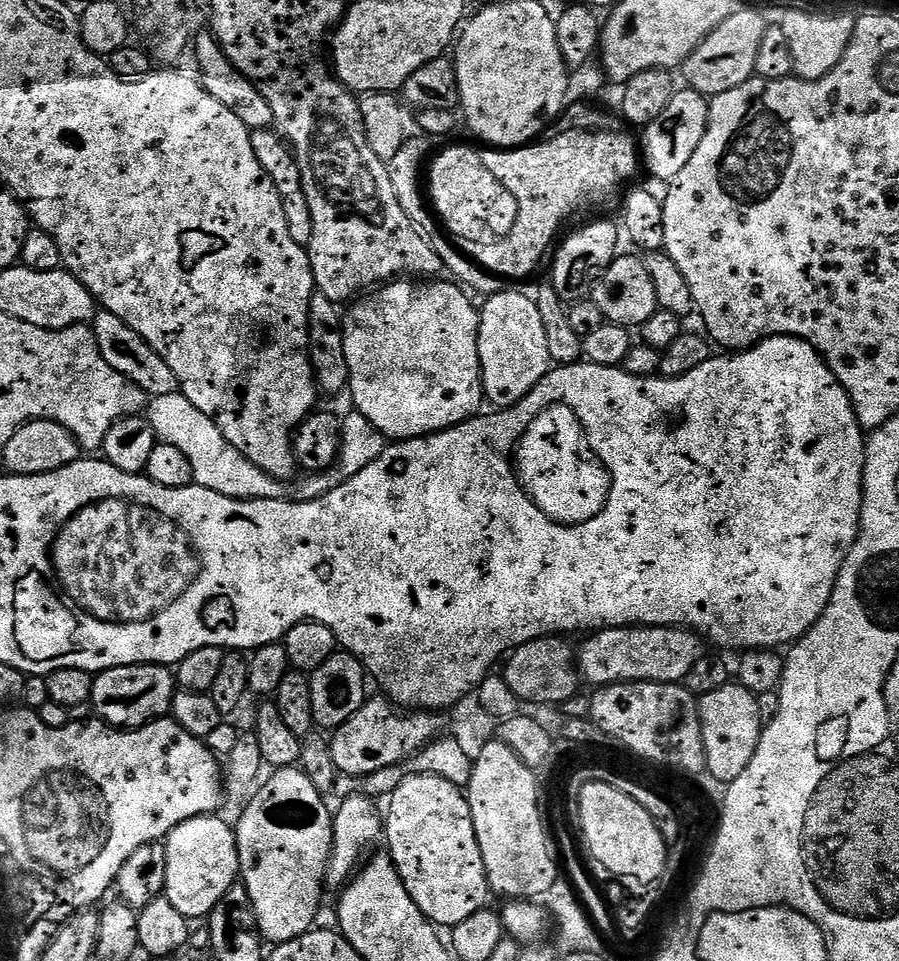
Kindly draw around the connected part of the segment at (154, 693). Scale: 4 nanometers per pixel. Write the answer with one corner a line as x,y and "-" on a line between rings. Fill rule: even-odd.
135,664
108,668
94,679
91,705
95,715
113,728
141,728
151,720
167,717
172,711
172,697
176,695
176,677
162,664

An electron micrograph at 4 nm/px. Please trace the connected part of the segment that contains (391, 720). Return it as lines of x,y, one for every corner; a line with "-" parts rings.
379,699
365,700
354,718
331,733
332,745
328,752
332,755
332,764
339,775
365,776
395,764
404,764
445,731
444,720
440,717
443,715
428,710
398,710
391,700

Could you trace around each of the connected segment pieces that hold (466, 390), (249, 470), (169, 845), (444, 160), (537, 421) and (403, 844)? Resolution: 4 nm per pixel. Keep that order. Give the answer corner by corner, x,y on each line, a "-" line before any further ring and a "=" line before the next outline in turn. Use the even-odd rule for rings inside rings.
397,278
353,303
343,317
348,388
356,403
355,411
363,414
385,438
399,442
445,432
473,419
481,411
480,404
485,403
478,358
480,313
477,305
472,305
473,297
459,283
451,283
447,284
444,278
431,282
=
180,392
151,397
146,409
146,419
150,422
150,426
154,426
154,434
159,443
175,446
178,450
182,450
182,454
186,454
186,458
194,470
194,483
198,486
202,486
206,490
214,490
226,498
235,500
285,499
285,485
270,474
266,474
258,466
254,466
254,462
250,462
250,458
246,458
238,449
230,446
230,442
226,442
226,434
222,434
222,430
218,430
216,421
206,414
202,414
202,410
198,410
198,406
194,406
194,402
190,402
=
219,815
199,816
182,822
174,831
166,837
165,860
166,882
163,895
190,922
203,921
216,906
228,899
228,892
237,883
240,875
240,863
238,862
238,848
236,846
236,834
231,823
219,820
=
448,148
434,160
426,176
426,188
439,223
443,227
445,224
468,246
505,240
510,230
514,230
514,222
518,222
518,202
514,194
510,194
510,190
506,190
490,170
486,170
480,152
472,148
=
552,404
542,410
542,414
534,418
526,434
520,440
512,440
512,448
508,448
508,476
512,476
512,484
520,484
524,493
558,524
590,522
606,506
612,489
611,476
578,427
576,416
565,404
=
408,774
405,775
403,782
390,793
388,802
388,812
386,808
386,840
388,836
388,848
386,848
386,852
387,855
392,857
394,866
402,878
402,882
406,886
410,898
414,898
418,910
422,910
422,914
426,919
444,930
451,930
458,922
466,922
466,918
470,918
470,914
478,914
478,910
482,910
489,903
488,896
490,897
490,889
488,887
488,875
482,862
482,850
478,846
478,838
474,834
474,822
470,814
470,806
468,805
465,789
454,782
446,782
446,778

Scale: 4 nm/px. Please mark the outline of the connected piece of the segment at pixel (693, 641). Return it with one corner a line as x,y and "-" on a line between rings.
629,626
627,628
606,628
589,635
581,648
578,648
578,672
592,686
607,686
609,684
678,684
690,674
690,666
698,662
702,655
701,637
683,628
645,628

